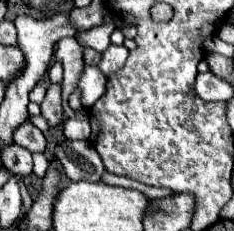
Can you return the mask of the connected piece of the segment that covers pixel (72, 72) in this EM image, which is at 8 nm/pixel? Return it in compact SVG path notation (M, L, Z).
M67 37L67 39L61 39L57 43L57 51L55 51L55 61L59 61L63 65L63 87L62 87L62 107L64 116L75 117L75 112L69 107L67 98L75 85L79 83L81 79L81 73L85 69L85 63L83 63L83 51L81 51L81 45L73 39L73 37Z

